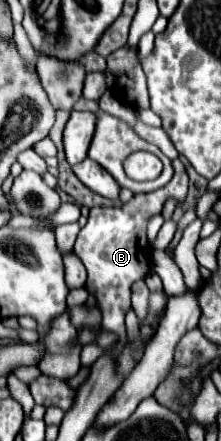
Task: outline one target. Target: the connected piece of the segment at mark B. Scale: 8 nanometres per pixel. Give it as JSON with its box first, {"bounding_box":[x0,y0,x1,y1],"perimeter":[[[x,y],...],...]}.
{"bounding_box":[74,161,188,335],"perimeter":[[[174,161],[174,177],[168,185],[152,191],[134,195],[122,207],[92,207],[86,227],[78,233],[74,255],[84,263],[88,271],[86,289],[96,295],[98,307],[102,309],[102,329],[124,335],[124,315],[130,307],[130,285],[144,279],[148,273],[148,219],[162,211],[164,201],[174,197],[182,201],[188,193],[188,175],[182,161]]]}

